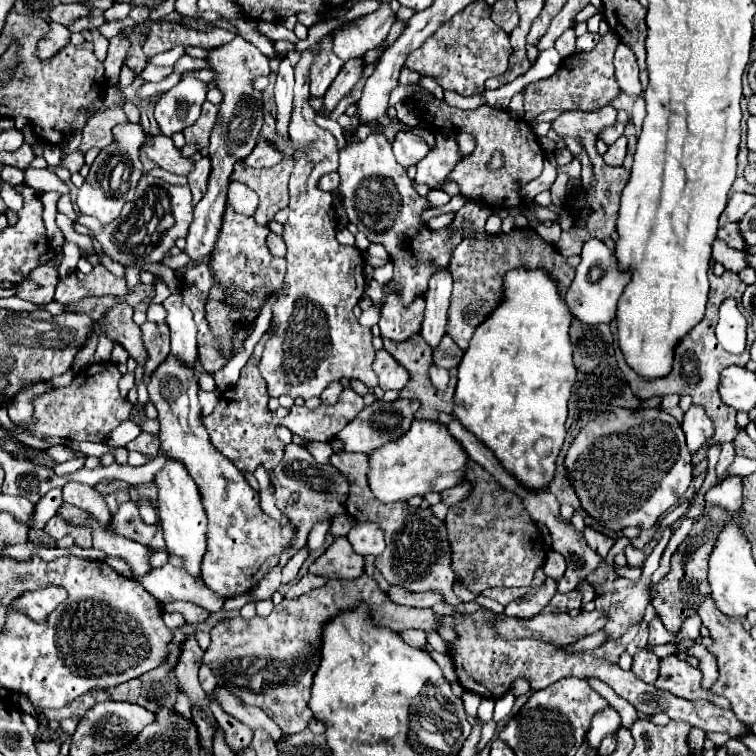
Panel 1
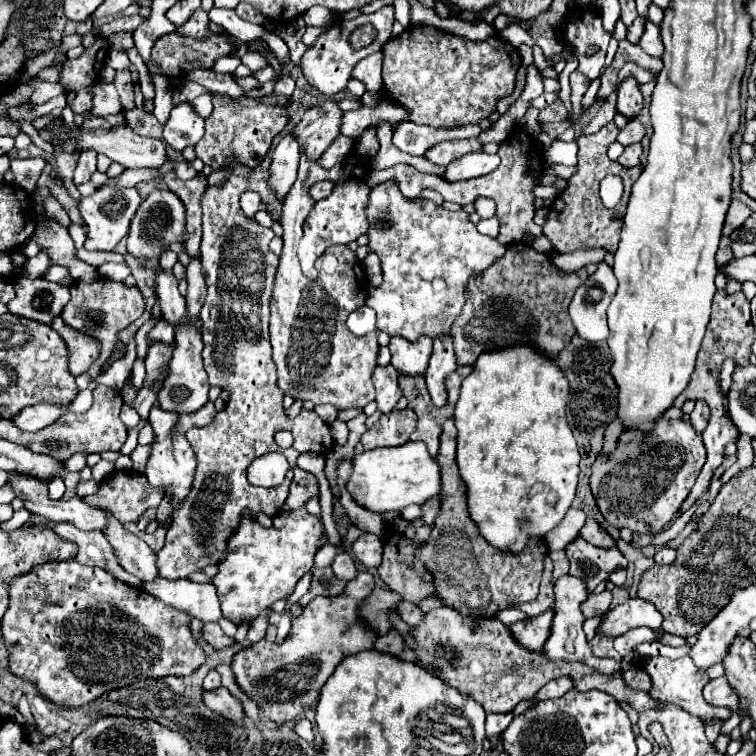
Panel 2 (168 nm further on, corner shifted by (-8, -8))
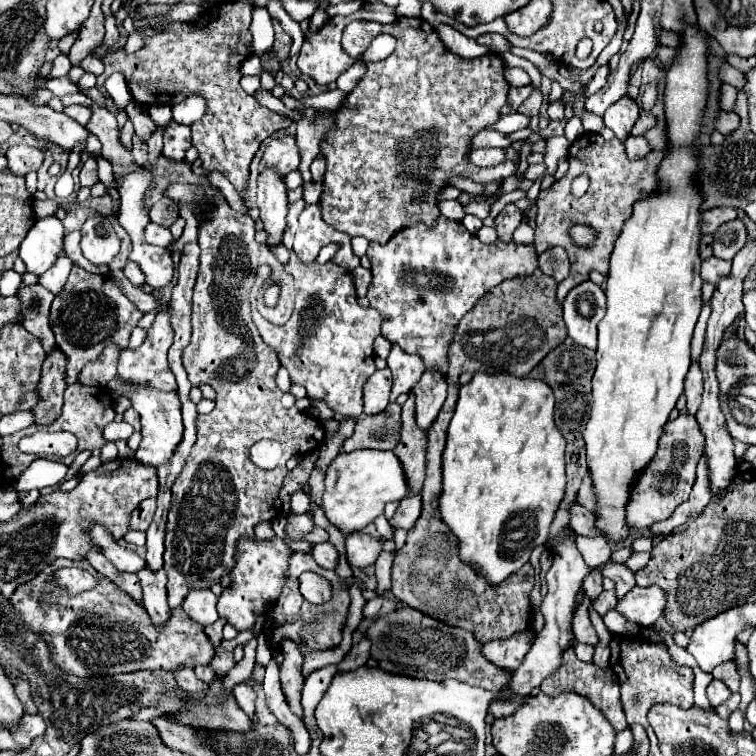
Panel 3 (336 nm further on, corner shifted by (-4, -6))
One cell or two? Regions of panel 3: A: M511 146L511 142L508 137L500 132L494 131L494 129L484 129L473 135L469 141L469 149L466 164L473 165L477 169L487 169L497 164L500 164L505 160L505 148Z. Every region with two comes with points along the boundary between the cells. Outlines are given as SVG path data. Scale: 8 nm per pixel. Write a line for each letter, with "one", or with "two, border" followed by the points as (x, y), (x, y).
A: two, border (503, 149), (501, 147), (484, 147), (471, 151)

